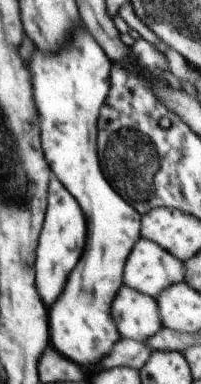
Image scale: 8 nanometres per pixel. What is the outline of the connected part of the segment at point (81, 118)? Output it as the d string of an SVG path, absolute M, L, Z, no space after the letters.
M82 27L76 30L71 39L71 47L59 53L41 53L37 51L29 61L29 71L33 75L33 93L35 103L39 107L41 117L41 141L47 163L51 165L57 179L67 185L71 195L79 201L85 217L87 217L86 244L79 263L73 268L63 289L63 295L48 310L48 324L50 343L61 355L67 359L83 365L93 367L112 352L114 345L119 341L120 333L110 314L110 305L116 298L116 293L124 284L123 270L137 240L141 237L140 227L142 215L135 211L113 188L103 175L102 165L97 159L97 117L99 109L109 95L110 73L112 61L93 39L93 36Z

